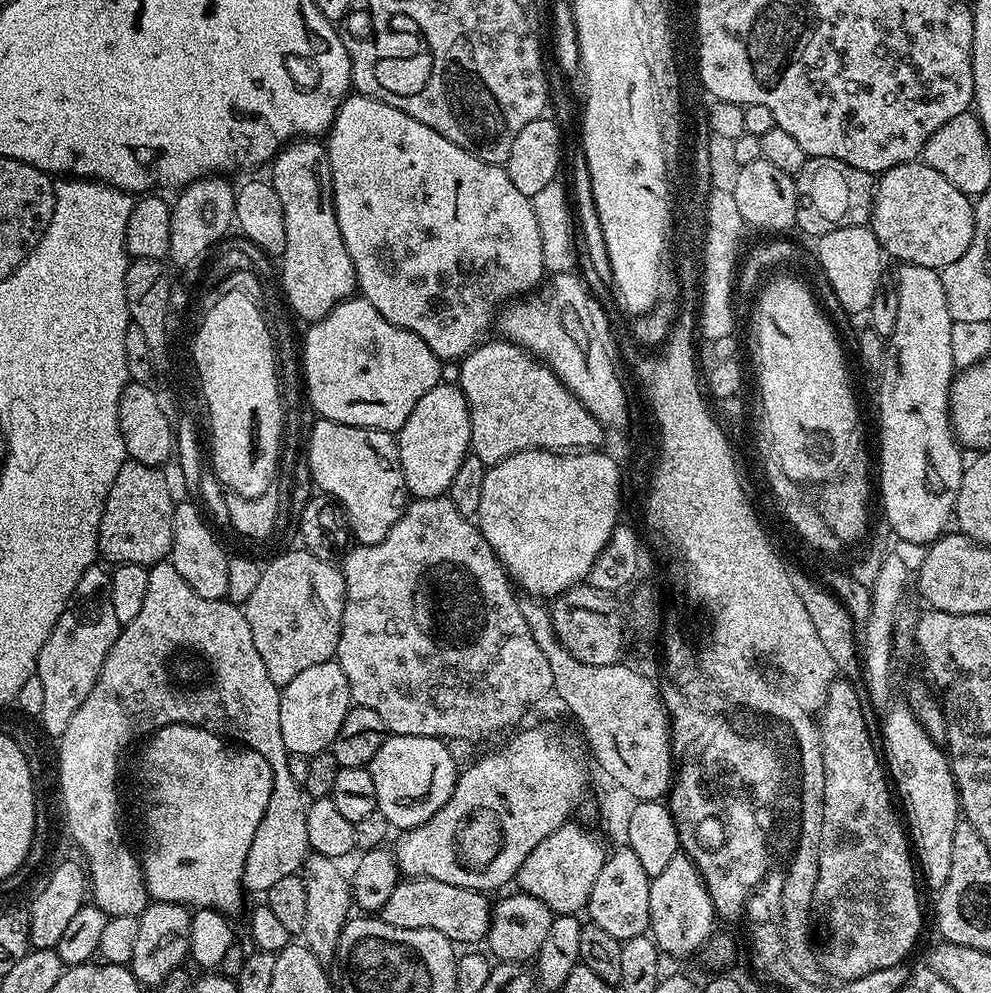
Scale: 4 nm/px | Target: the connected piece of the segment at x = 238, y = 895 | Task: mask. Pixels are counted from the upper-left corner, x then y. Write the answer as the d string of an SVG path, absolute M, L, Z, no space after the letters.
M167 724L165 728L159 728L151 733L143 741L144 749L140 752L140 768L144 771L144 780L148 783L148 789L144 796L152 800L152 805L144 812L144 828L148 831L148 841L144 844L144 856L142 852L142 871L144 873L144 885L149 897L153 901L174 902L182 904L189 909L213 908L215 912L233 914L240 908L240 903L246 897L244 887L244 867L246 866L246 854L250 854L250 842L254 842L254 830L258 830L258 822L262 822L262 814L266 814L266 806L272 797L272 771L270 762L262 758L253 748L237 746L229 742L225 737L215 736L210 730L199 728L193 724Z

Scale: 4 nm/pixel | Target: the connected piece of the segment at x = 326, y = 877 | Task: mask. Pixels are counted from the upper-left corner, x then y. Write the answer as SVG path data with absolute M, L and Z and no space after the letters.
M309 851L302 869L306 886L306 926L302 933L302 940L321 962L328 962L328 959L331 961L335 957L338 938L354 908L350 880L345 873L344 876L340 873L340 866L335 860Z

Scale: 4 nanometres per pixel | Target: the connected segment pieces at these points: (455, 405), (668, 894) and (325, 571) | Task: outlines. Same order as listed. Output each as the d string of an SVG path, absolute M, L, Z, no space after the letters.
M443 382L436 384L434 390L426 390L426 394L418 398L418 406L410 410L410 418L401 426L398 443L402 474L409 493L421 500L445 495L450 482L454 482L454 473L470 455L472 446L472 427L464 391L456 384Z
M677 854L663 867L662 874L651 877L651 882L648 927L656 947L672 956L692 956L700 947L701 951L712 938L718 917L696 863L686 854Z
M307 550L300 552L284 552L272 561L267 561L262 570L262 579L254 594L242 605L246 622L250 622L250 635L254 638L254 646L262 662L266 665L266 674L270 674L270 682L277 686L289 684L302 670L310 670L310 666L329 663L338 650L338 638L342 626L342 610L344 609L344 573L335 563L319 560L314 553Z

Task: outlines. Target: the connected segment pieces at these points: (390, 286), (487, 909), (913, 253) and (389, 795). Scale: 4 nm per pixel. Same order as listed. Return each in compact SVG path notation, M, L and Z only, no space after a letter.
M349 94L345 96L332 127L326 133L326 147L330 174L332 175L332 201L338 218L338 230L342 230L342 242L346 242L346 250L350 254L350 262L354 262L356 286L359 295L382 314L394 326L410 330L434 350L436 357L442 362L456 362L468 355L477 344L481 343L484 331L493 327L498 313L509 302L537 289L545 279L544 259L542 258L542 230L538 230L538 218L534 214L531 199L522 190L514 190L514 182L510 182L507 167L482 162L474 154L462 150L462 146L454 146L450 138L442 138L438 130L430 130L430 126L422 126L418 118L410 118L402 110L390 106L386 102L376 100L372 96Z
M414 876L401 879L394 886L394 894L386 898L386 906L380 908L378 916L390 926L398 926L402 930L438 930L438 934L446 934L453 945L476 946L479 940L481 943L487 937L492 921L492 904L485 893L472 888L450 886L450 882Z
M915 159L908 164L899 164L879 173L870 227L883 251L889 257L892 255L896 262L941 270L966 254L967 247L974 238L975 210L973 201L966 194L962 194L962 190L958 190L954 182L942 178L938 170L930 170L930 166Z
M393 735L378 746L378 754L374 754L366 767L370 778L374 778L376 807L386 814L393 829L407 830L430 822L430 818L446 806L450 794L454 794L458 767L447 747L451 748L438 736Z

